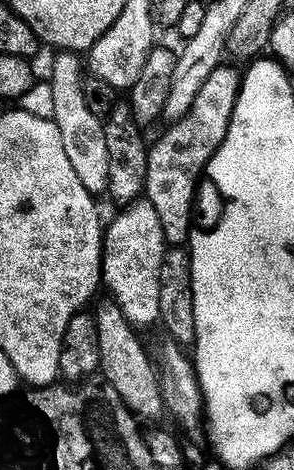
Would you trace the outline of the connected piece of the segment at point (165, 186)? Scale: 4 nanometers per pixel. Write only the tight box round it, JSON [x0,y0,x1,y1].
[143,63,241,246]

